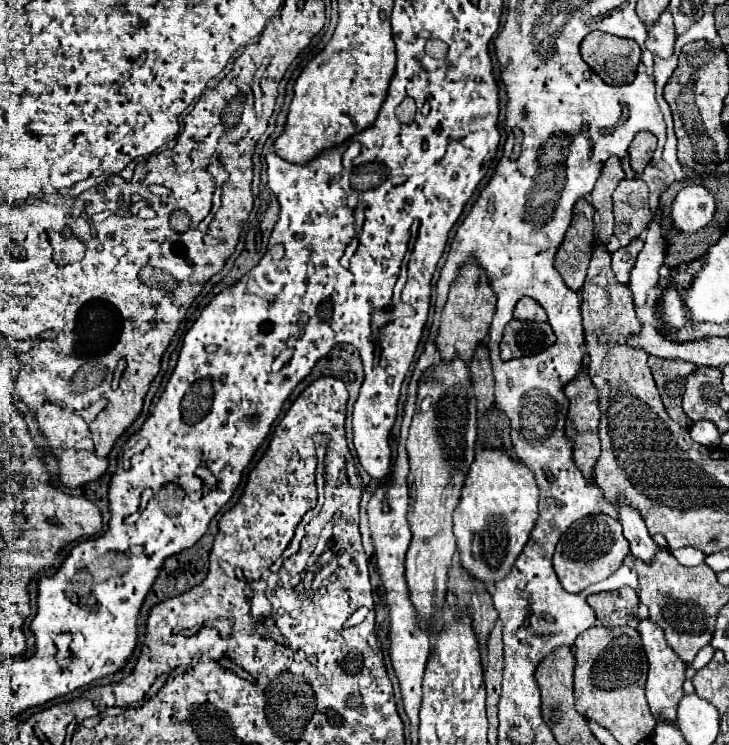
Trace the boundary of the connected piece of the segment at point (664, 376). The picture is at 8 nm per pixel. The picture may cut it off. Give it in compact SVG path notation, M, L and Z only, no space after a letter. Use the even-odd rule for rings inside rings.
M648 357L648 365L652 369L656 387L660 391L668 415L682 427L690 429L692 421L682 411L682 395L686 387L686 377L696 369L696 365L680 359L660 359L660 357Z

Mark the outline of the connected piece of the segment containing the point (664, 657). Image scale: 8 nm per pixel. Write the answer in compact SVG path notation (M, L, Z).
M640 621L638 631L642 635L642 643L644 643L644 651L650 663L650 671L648 671L648 681L646 681L646 699L650 705L650 711L654 715L656 721L666 721L676 725L676 707L678 701L684 697L682 691L682 683L684 683L684 669L686 665L680 661L680 657L668 647L664 633L658 625L654 625L652 621Z

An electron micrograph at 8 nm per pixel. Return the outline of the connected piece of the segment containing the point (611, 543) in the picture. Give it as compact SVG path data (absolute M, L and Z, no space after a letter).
M594 513L574 521L574 525L570 525L570 529L560 537L554 551L554 571L566 591L580 593L588 585L610 577L622 565L628 553L628 541L622 535L620 521L604 513Z

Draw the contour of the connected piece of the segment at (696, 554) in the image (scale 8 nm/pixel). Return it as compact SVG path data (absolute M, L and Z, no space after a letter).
M682 547L682 549L676 549L672 551L672 555L678 559L678 563L682 563L684 567L696 567L700 563L704 563L706 559L706 553L694 549L694 547Z

